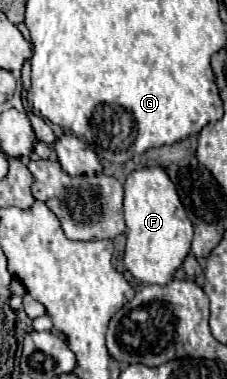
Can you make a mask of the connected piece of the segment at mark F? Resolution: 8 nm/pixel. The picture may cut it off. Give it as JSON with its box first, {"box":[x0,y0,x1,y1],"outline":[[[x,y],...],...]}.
{"box":[124,167,192,285],"outline":[[[146,167],[132,171],[124,183],[124,215],[126,215],[126,249],[124,267],[144,285],[168,283],[192,245],[192,223],[178,199],[174,183],[168,179],[162,167]]]}

